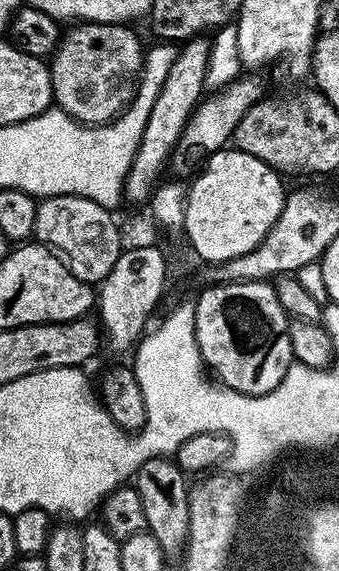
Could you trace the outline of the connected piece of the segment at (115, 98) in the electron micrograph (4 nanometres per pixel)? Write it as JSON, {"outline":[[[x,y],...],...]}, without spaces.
{"outline":[[[81,21],[70,27],[73,28],[64,32],[48,64],[49,76],[53,82],[53,102],[60,110],[68,112],[69,116],[81,123],[90,125],[111,123],[130,106],[137,93],[138,80],[143,66],[141,39],[132,31],[132,26],[124,23]]]}

